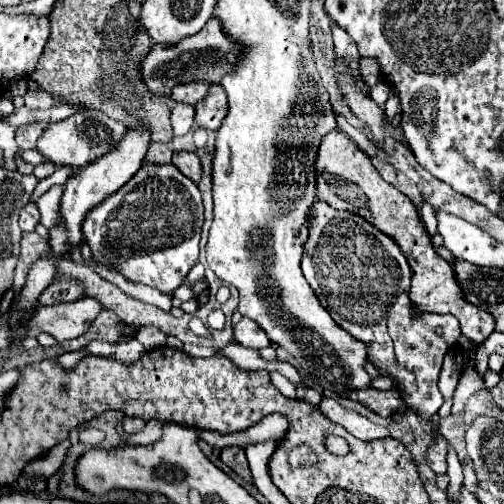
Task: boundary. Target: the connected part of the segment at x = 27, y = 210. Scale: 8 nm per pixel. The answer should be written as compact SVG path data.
M29 202L25 208L23 208L23 214L21 214L21 220L19 220L19 226L23 232L31 232L35 230L35 226L39 224L39 210L33 202Z

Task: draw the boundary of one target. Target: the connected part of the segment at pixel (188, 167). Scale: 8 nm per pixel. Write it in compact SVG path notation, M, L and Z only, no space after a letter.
M177 152L173 156L173 164L187 176L191 178L195 184L199 184L201 180L201 160L197 156L197 152Z

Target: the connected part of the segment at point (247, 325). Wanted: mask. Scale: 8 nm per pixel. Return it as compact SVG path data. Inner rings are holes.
M241 318L235 326L235 340L247 348L255 348L255 350L261 350L265 346L271 346L267 334L259 328L257 322L249 320L249 318Z

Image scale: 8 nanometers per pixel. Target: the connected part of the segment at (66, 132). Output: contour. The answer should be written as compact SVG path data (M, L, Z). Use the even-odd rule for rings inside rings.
M85 110L65 120L51 122L47 130L43 130L43 138L39 138L37 142L37 152L57 166L81 168L97 160L99 156L107 154L123 136L125 136L125 126L121 122L117 122L99 110Z

